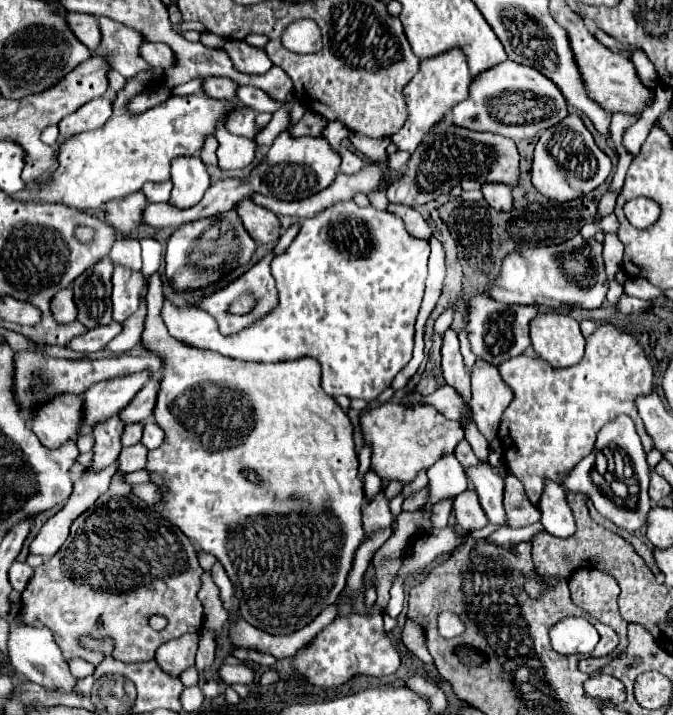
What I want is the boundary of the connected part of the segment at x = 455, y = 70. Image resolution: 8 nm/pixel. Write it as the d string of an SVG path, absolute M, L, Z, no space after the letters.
M460 50L444 52L442 56L436 56L432 60L422 60L418 74L404 88L408 120L400 128L400 132L392 136L392 142L400 150L414 152L414 148L418 148L418 144L426 138L426 132L430 132L432 122L444 120L454 108L454 104L460 104L462 100L466 100L468 86L470 86L470 74L468 74L466 58Z

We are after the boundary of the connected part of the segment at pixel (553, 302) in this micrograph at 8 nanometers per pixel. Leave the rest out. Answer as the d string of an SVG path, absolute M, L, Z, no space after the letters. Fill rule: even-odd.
M576 234L574 238L558 246L534 248L534 250L526 250L520 254L514 252L506 256L502 264L502 276L494 282L490 294L496 302L502 302L502 304L540 304L550 308L558 308L564 304L574 304L574 306L580 304L582 308L590 310L590 308L602 306L602 302L606 300L606 292L608 292L608 280L602 264L602 246L594 238L584 240L580 234Z

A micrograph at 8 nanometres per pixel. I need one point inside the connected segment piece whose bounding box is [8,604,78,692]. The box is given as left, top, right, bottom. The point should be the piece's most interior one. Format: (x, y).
(33, 651)

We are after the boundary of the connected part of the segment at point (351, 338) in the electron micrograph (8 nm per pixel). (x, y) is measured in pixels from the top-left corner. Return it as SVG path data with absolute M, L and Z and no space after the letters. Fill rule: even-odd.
M342 202L336 204L324 212L320 212L314 218L306 218L302 220L302 228L298 232L298 236L294 238L294 242L288 246L286 252L282 252L280 256L276 256L272 260L272 276L276 280L276 290L278 290L278 304L276 308L262 316L260 320L256 320L254 324L246 326L242 332L234 334L234 336L222 336L218 330L216 320L202 310L192 310L192 308L180 308L176 304L172 304L170 300L164 300L162 306L162 320L168 328L168 332L176 338L182 340L190 346L196 348L206 348L206 350L214 350L220 352L228 358L238 358L238 360L248 360L248 362L284 362L284 360L292 360L298 356L312 356L320 362L322 366L322 388L328 396L348 396L348 398L360 398L360 400L374 400L382 390L386 390L392 382L392 378L404 368L404 364L412 358L412 346L414 346L414 322L418 316L418 308L426 290L426 278L428 278L428 256L430 256L430 244L426 240L418 240L416 236L410 236L410 232L406 232L406 226L402 224L402 220L390 212L380 212L372 206L368 208L358 208L354 202Z

